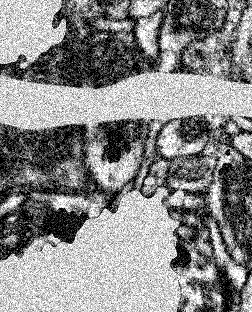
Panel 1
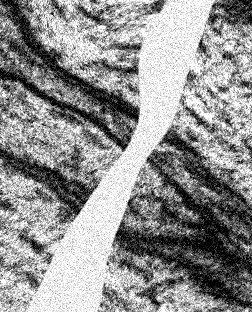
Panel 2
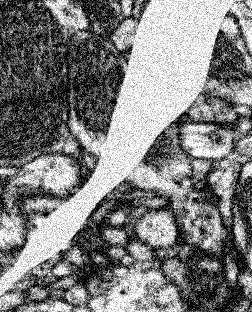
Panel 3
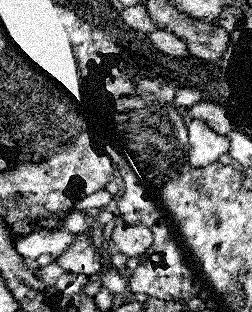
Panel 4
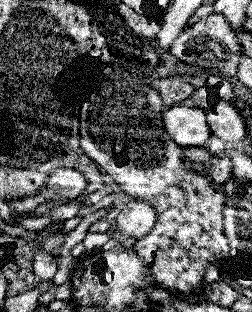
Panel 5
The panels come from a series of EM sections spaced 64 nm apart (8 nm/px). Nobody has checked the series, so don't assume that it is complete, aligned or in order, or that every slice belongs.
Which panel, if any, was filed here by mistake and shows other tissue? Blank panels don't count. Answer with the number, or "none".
2

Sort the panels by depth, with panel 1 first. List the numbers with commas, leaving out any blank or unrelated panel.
1, 3, 5, 4

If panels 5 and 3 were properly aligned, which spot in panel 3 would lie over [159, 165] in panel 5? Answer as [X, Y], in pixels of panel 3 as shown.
[176, 178]

